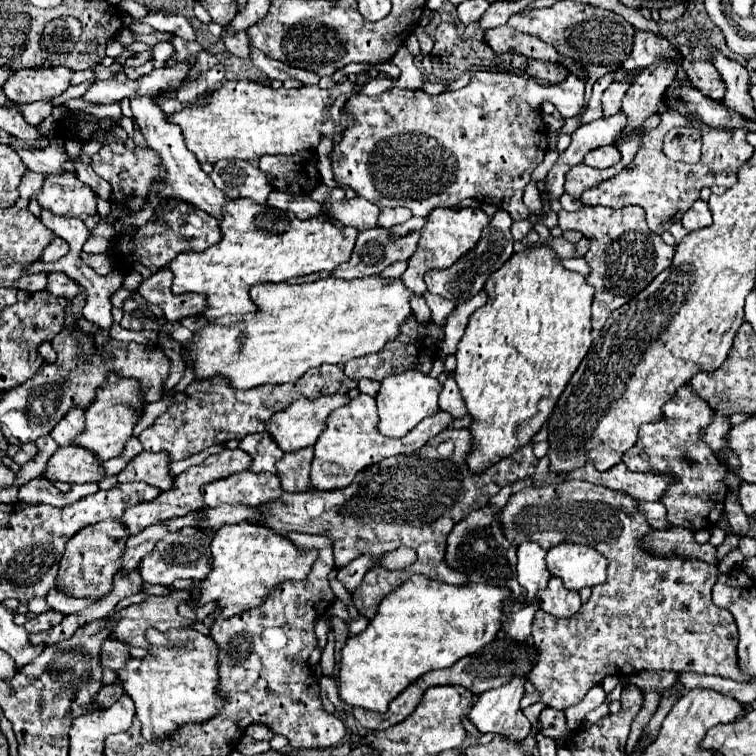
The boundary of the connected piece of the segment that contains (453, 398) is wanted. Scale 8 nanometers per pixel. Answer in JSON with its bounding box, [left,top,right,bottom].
[440,372,468,418]

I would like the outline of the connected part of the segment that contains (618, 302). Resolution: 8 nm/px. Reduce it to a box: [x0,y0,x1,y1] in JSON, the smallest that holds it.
[558,206,674,330]

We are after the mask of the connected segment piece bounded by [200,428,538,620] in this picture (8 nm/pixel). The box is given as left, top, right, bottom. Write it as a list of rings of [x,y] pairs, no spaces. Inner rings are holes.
[[[448,428],[432,444],[450,442],[448,454],[434,458],[426,448],[420,448],[414,454],[402,454],[386,458],[366,470],[362,470],[348,488],[340,490],[312,490],[288,494],[270,502],[262,508],[248,506],[216,506],[204,508],[206,516],[202,520],[202,530],[216,530],[224,524],[238,524],[244,520],[262,522],[278,534],[286,536],[290,530],[298,530],[304,534],[326,534],[332,538],[334,564],[337,569],[346,566],[354,558],[368,554],[374,558],[376,566],[372,566],[362,584],[354,590],[354,604],[362,616],[372,620],[376,616],[376,608],[384,596],[402,586],[414,574],[424,574],[426,578],[440,580],[446,584],[466,584],[466,574],[458,570],[450,570],[446,566],[446,536],[454,528],[456,522],[466,518],[476,508],[482,508],[498,490],[516,480],[528,478],[534,474],[538,466],[538,458],[532,452],[532,444],[518,448],[514,454],[502,458],[492,464],[484,472],[476,474],[466,466],[466,458],[472,450],[472,434],[468,428],[456,430]],[[396,548],[412,548],[420,556],[418,568],[406,570],[386,570],[378,562]]]

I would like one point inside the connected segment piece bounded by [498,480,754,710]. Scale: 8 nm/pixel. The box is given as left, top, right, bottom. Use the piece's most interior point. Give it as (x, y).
(653, 613)

